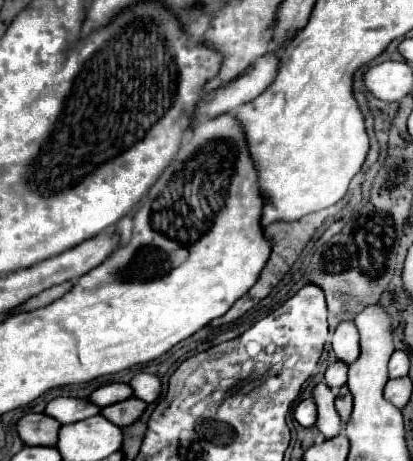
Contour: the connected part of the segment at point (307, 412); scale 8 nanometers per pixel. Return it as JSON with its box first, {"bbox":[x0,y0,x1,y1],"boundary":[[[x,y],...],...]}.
{"bbox":[294,398,316,426],"boundary":[[[312,398],[302,400],[294,412],[294,418],[298,420],[300,426],[314,426],[316,424],[316,404]]]}

